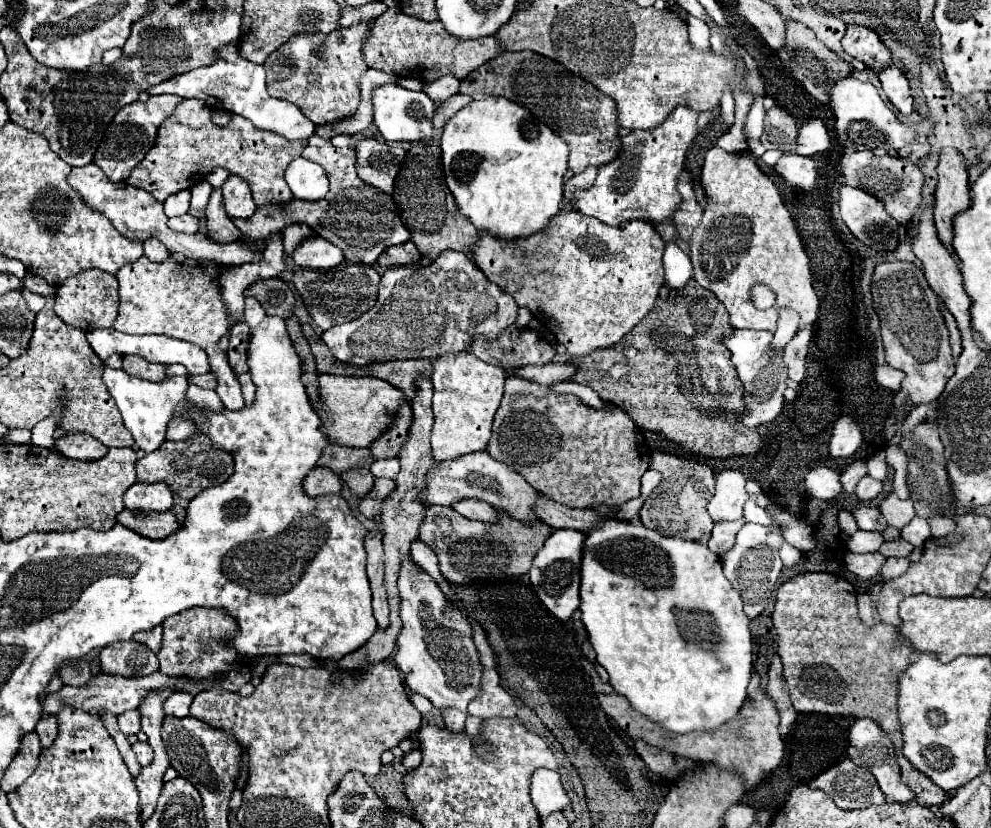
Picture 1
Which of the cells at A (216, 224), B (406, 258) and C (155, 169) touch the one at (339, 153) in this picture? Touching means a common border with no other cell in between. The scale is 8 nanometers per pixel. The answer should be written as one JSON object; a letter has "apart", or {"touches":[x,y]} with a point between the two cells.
{"A":{"touches":[236,227]},"B":{"touches":[391,246]},"C":{"touches":[275,202]}}

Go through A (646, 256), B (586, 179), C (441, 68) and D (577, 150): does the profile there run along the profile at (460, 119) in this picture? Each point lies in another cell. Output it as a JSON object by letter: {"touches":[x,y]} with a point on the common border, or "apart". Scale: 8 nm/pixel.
{"A":{"touches":[519,237]},"B":{"touches":[563,192]},"C":"apart","D":{"touches":[535,117]}}

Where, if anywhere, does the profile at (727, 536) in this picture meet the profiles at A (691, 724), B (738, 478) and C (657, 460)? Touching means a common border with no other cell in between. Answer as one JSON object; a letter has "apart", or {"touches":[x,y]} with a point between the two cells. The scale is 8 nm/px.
{"A":{"touches":[711,550]},"B":{"touches":[728,520]},"C":{"touches":[711,530]}}

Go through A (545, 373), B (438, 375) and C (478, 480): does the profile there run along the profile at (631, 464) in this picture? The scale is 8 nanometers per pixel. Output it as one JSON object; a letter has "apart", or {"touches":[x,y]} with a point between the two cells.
{"A":{"touches":[531,380]},"B":{"touches":[496,411]},"C":{"touches":[513,469]}}

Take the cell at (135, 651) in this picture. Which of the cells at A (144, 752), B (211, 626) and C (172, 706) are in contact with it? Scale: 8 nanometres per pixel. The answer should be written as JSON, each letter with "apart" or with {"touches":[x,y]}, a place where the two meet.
{"A":"apart","B":{"touches":[157,662]},"C":"apart"}

